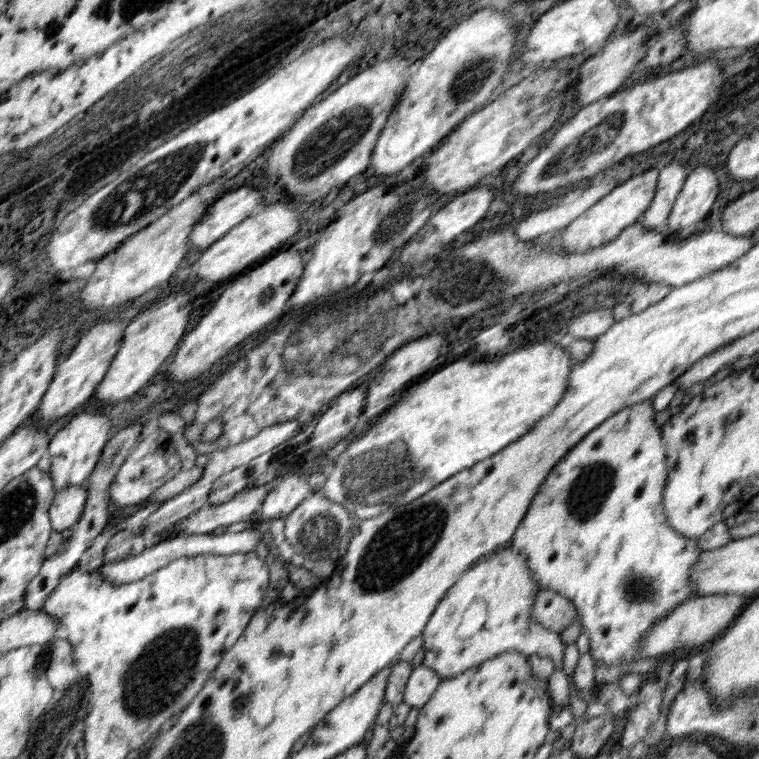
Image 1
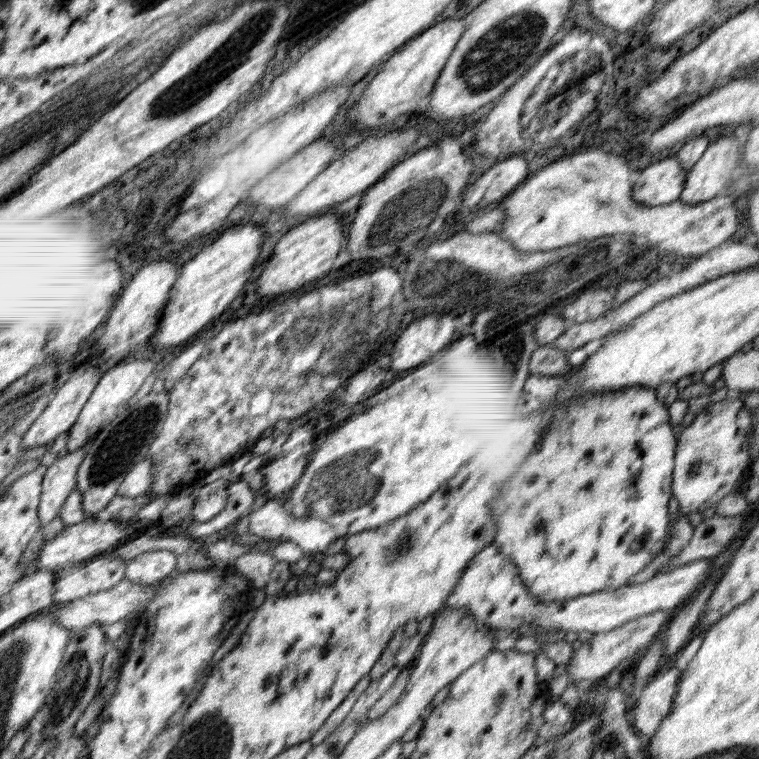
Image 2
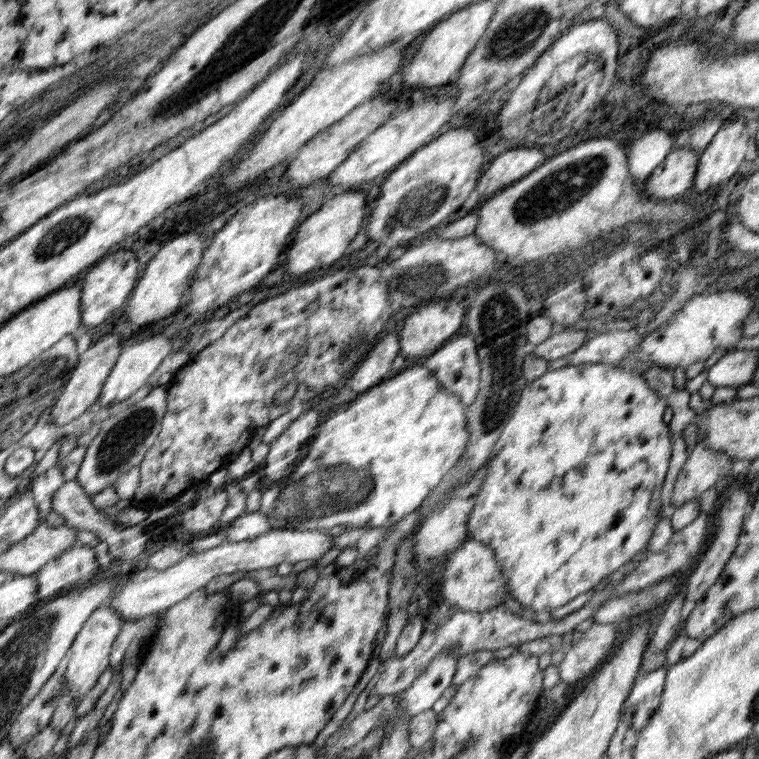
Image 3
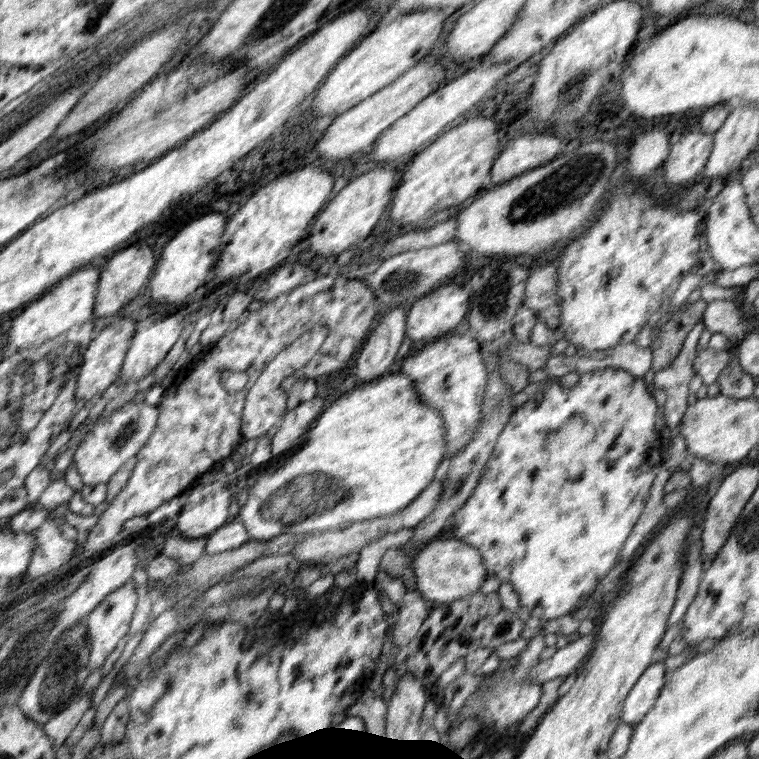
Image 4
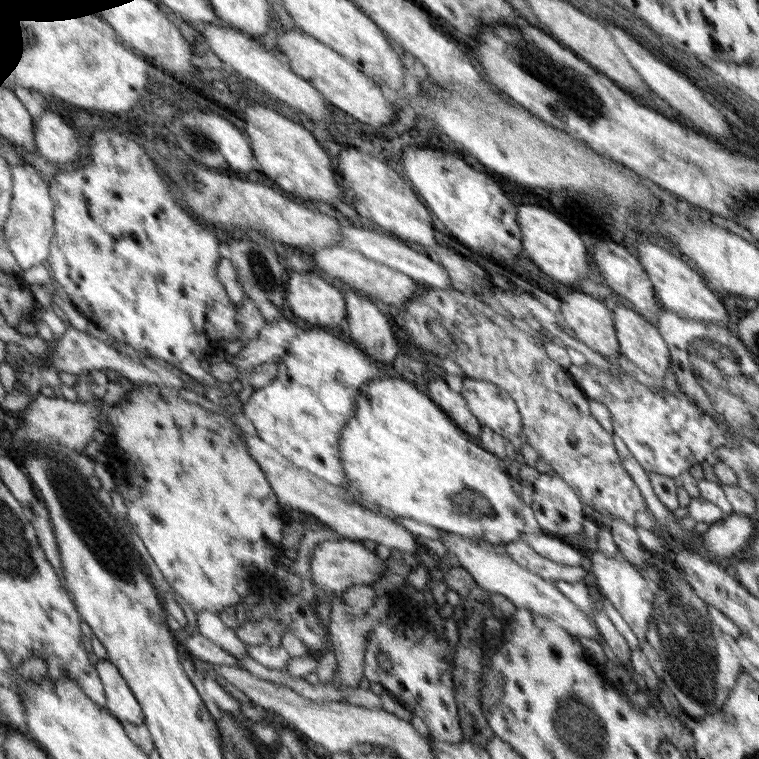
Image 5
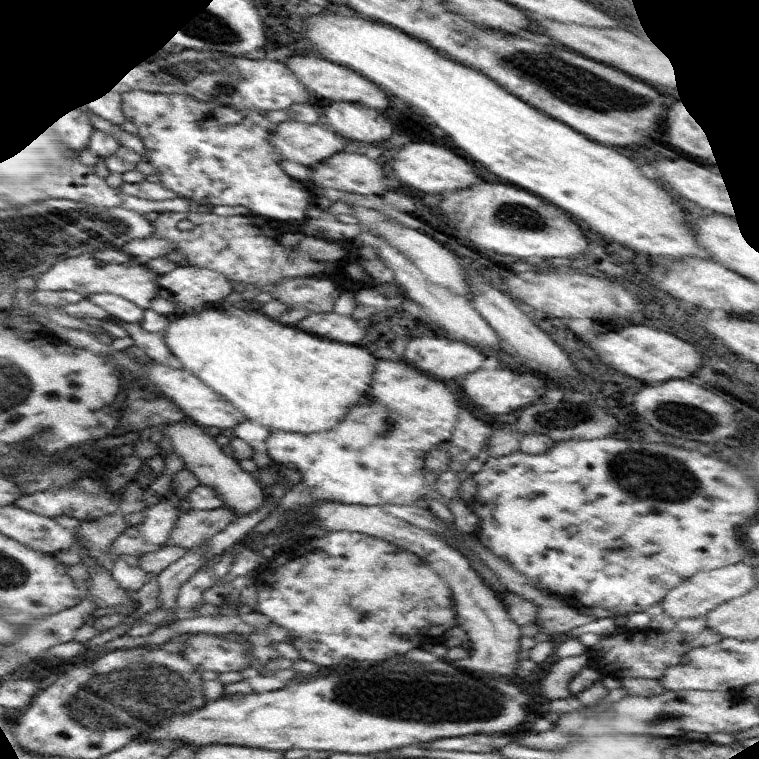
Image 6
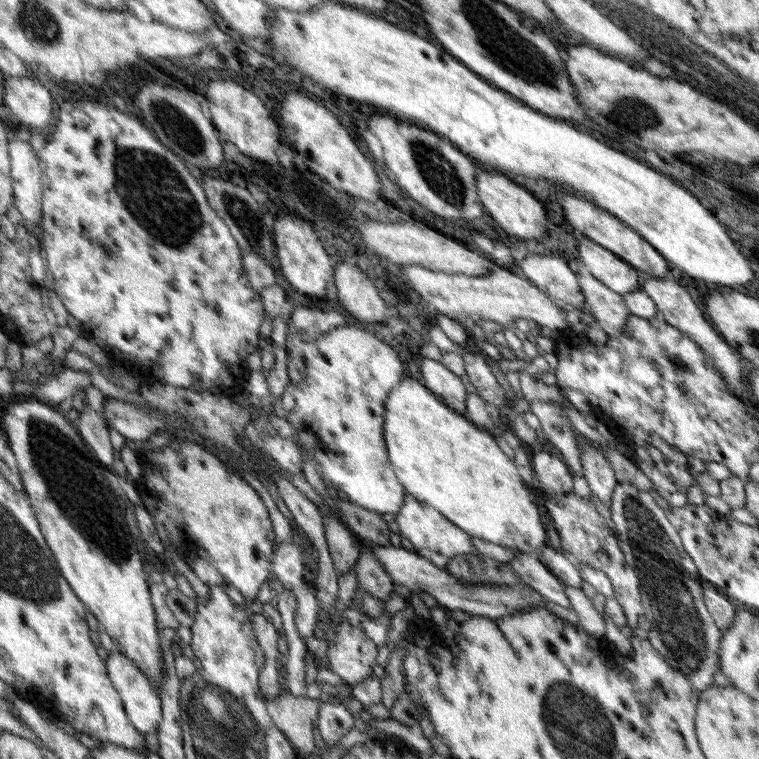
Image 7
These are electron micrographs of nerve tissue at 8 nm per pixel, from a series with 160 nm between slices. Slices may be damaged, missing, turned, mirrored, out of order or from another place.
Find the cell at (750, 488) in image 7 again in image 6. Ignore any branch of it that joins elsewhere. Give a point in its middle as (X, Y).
(71, 129)

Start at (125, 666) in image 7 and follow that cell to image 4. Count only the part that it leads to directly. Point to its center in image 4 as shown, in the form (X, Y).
(640, 700)

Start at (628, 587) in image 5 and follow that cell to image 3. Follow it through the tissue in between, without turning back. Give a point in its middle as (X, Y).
(89, 657)

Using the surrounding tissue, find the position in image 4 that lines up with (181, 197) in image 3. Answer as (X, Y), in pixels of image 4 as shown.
(181, 197)

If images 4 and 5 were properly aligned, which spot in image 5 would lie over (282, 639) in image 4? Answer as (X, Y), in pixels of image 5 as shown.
(476, 639)

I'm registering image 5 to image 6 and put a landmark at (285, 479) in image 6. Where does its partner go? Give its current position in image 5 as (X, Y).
(341, 512)

